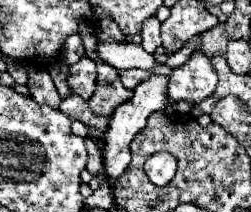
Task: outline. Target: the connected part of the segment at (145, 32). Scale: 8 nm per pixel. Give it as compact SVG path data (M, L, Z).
M151 16L143 22L143 30L141 30L141 46L153 54L157 46L161 46L161 36L159 36L159 28L161 28L161 22L157 20L157 16Z

